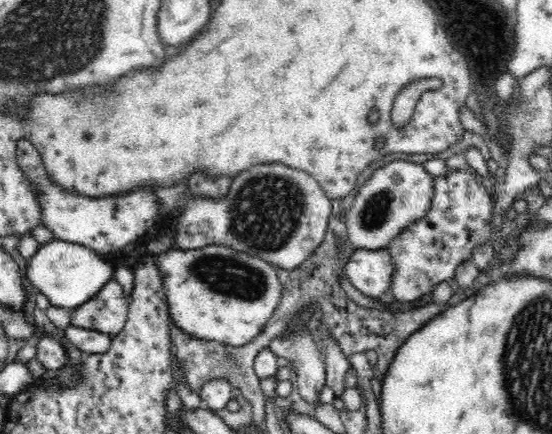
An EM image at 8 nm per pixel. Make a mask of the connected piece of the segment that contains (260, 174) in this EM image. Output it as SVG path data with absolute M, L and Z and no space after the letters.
M285 164L256 165L235 177L225 197L218 200L188 197L167 251L199 249L205 245L227 245L235 251L261 258L279 268L295 269L323 241L330 209L330 197L327 197L325 190L321 189L309 173Z

